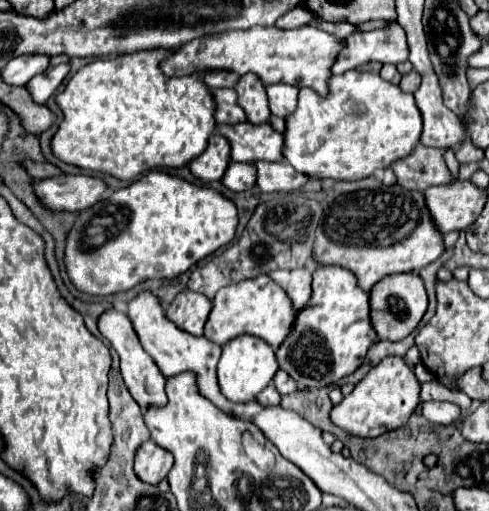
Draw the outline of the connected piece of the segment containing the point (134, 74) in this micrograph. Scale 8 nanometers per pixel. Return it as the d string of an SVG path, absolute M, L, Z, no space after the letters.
M143 50L135 54L123 54L113 60L95 60L83 66L57 96L63 122L51 138L53 154L65 164L111 174L119 180L131 180L157 168L181 168L197 158L205 150L207 138L215 132L215 102L209 88L195 74L183 78L165 78L165 74L159 70L159 62L169 54L169 50Z

